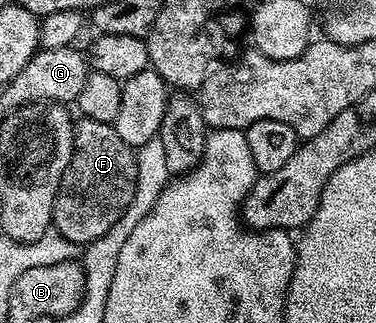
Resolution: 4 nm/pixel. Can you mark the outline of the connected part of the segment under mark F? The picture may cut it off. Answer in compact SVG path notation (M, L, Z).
M80 120L75 127L75 150L51 216L54 228L77 247L91 247L103 237L135 201L139 162L132 146L117 135L114 124Z

